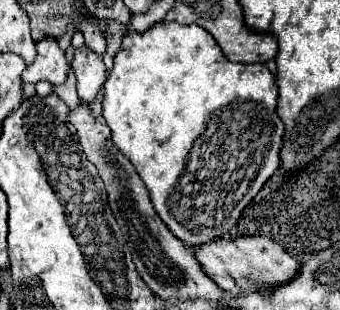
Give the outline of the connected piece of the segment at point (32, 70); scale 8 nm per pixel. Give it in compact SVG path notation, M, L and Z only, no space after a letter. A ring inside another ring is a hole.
M43 39L37 43L37 57L33 65L29 65L21 73L23 83L39 83L49 81L53 85L61 85L67 79L67 61L65 53L59 49L55 39Z

